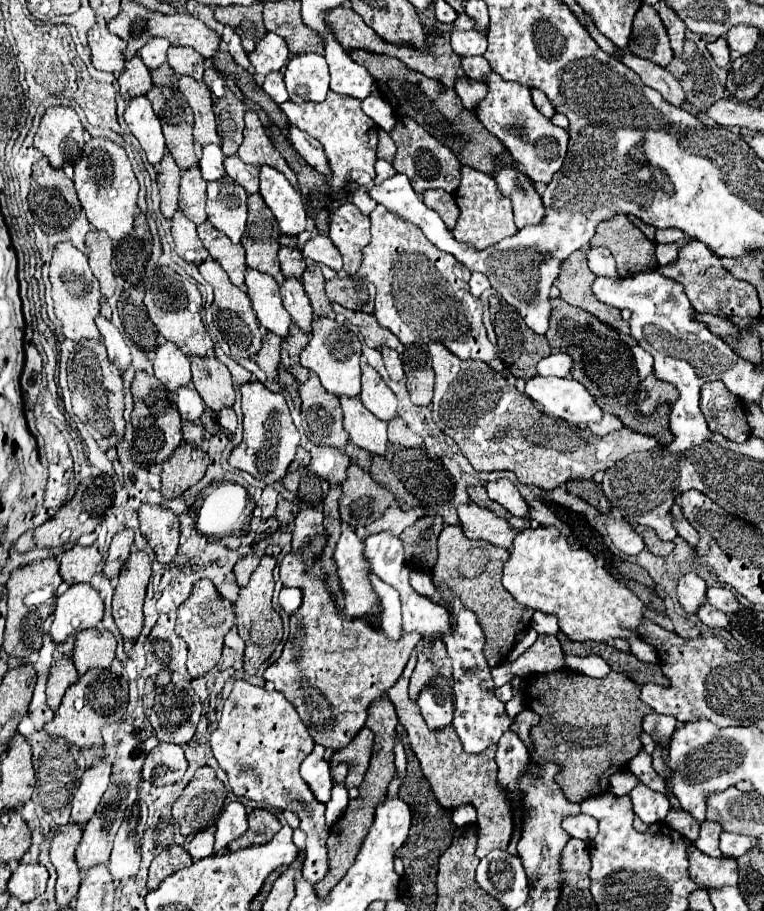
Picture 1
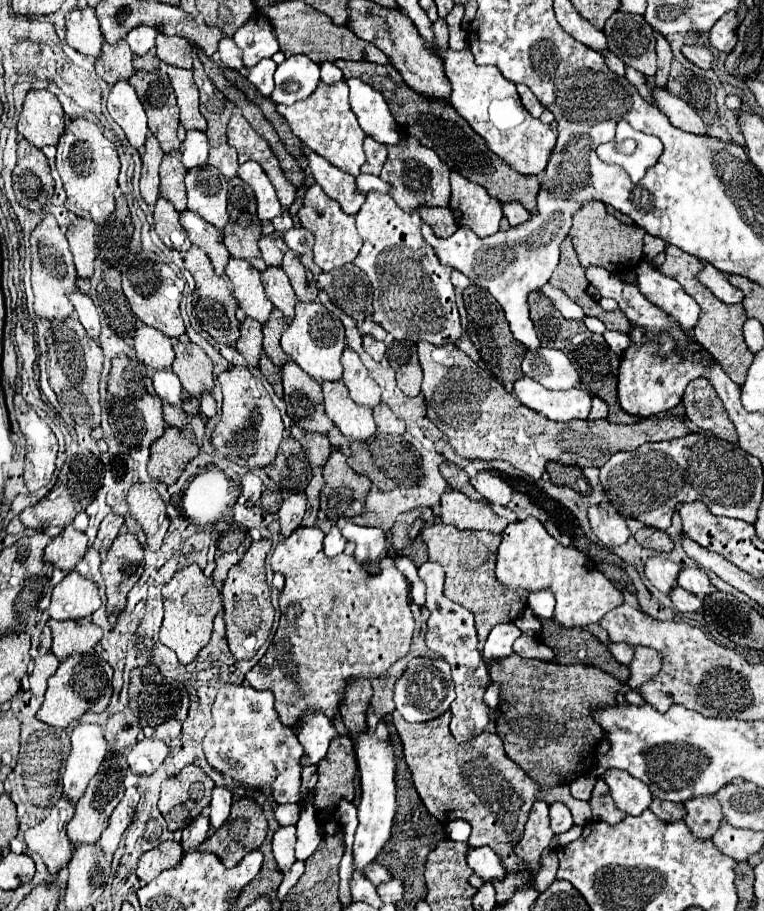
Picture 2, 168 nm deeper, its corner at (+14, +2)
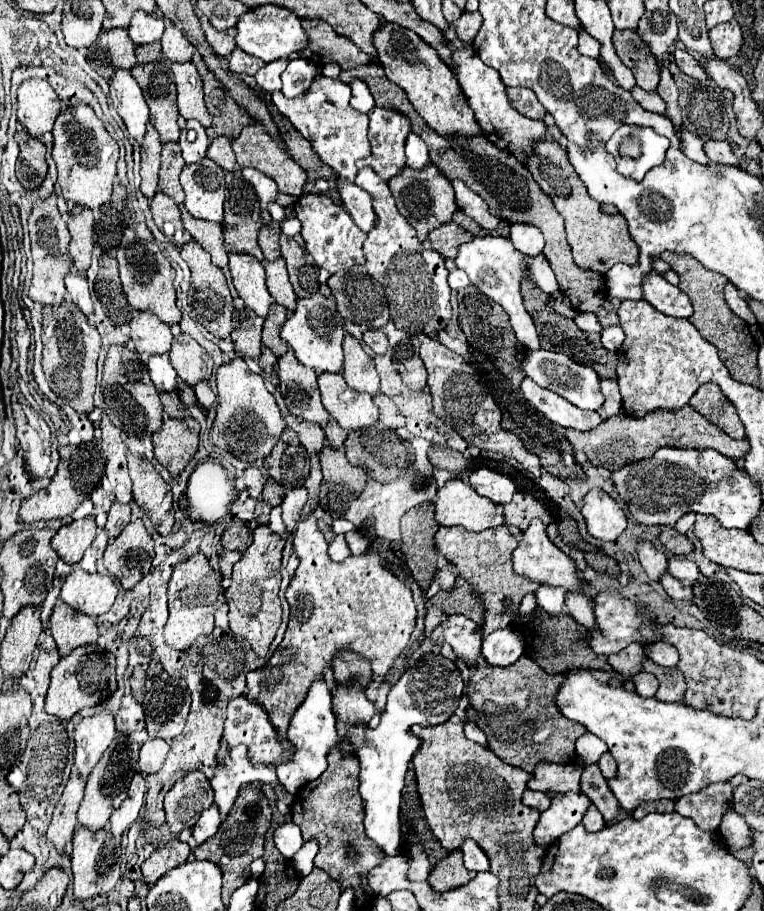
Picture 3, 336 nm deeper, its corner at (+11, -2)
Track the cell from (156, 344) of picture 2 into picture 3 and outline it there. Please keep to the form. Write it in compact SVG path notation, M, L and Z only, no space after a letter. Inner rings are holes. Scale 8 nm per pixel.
M138 312L130 320L130 338L142 360L148 360L148 356L168 354L172 344L170 326L162 324L156 316L148 316L148 312Z

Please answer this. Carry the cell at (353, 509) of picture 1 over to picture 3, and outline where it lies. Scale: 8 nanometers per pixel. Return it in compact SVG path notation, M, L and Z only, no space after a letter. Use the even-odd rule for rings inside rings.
M324 448L318 458L324 472L320 506L332 518L340 518L348 510L350 502L362 494L368 482L368 474L364 468L352 466L342 450Z

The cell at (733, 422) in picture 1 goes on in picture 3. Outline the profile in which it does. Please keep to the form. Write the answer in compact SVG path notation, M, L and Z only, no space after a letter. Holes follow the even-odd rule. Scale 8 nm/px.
M714 382L702 384L690 398L690 406L734 440L744 438L744 426L736 414L736 408L728 398L724 398L722 390Z

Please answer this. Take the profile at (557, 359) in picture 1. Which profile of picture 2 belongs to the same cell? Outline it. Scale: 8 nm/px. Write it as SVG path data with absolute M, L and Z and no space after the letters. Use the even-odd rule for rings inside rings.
M555 348L527 350L521 370L549 390L571 390L581 386L579 372L573 368L571 360Z

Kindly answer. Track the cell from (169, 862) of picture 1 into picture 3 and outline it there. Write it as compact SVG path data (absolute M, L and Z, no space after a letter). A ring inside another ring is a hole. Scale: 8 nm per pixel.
M172 838L162 850L156 850L148 860L142 864L142 876L148 886L152 886L158 878L162 878L170 868L176 868L186 862L190 854L190 846Z

